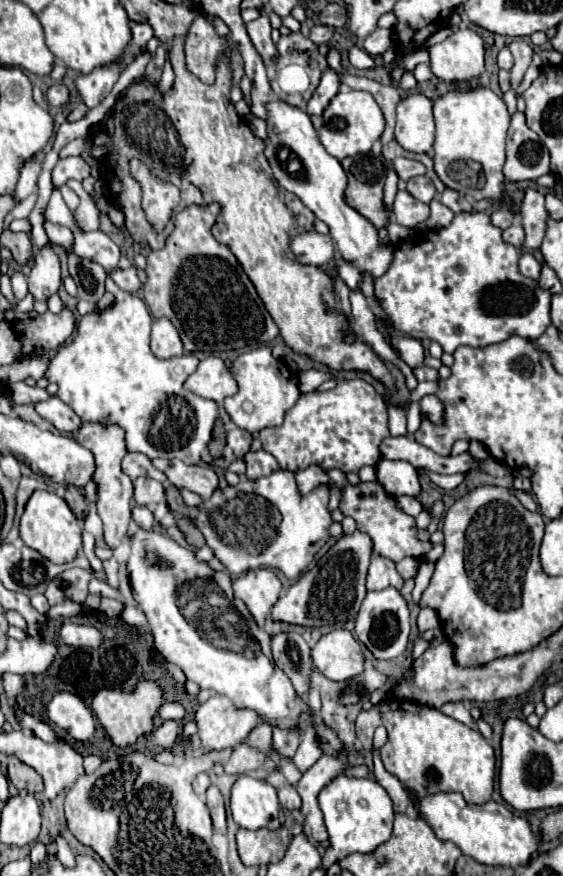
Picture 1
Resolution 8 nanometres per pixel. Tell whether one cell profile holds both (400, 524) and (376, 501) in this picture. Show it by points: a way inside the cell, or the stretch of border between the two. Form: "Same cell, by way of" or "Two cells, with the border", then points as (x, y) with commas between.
Same cell, by way of (400, 523)

